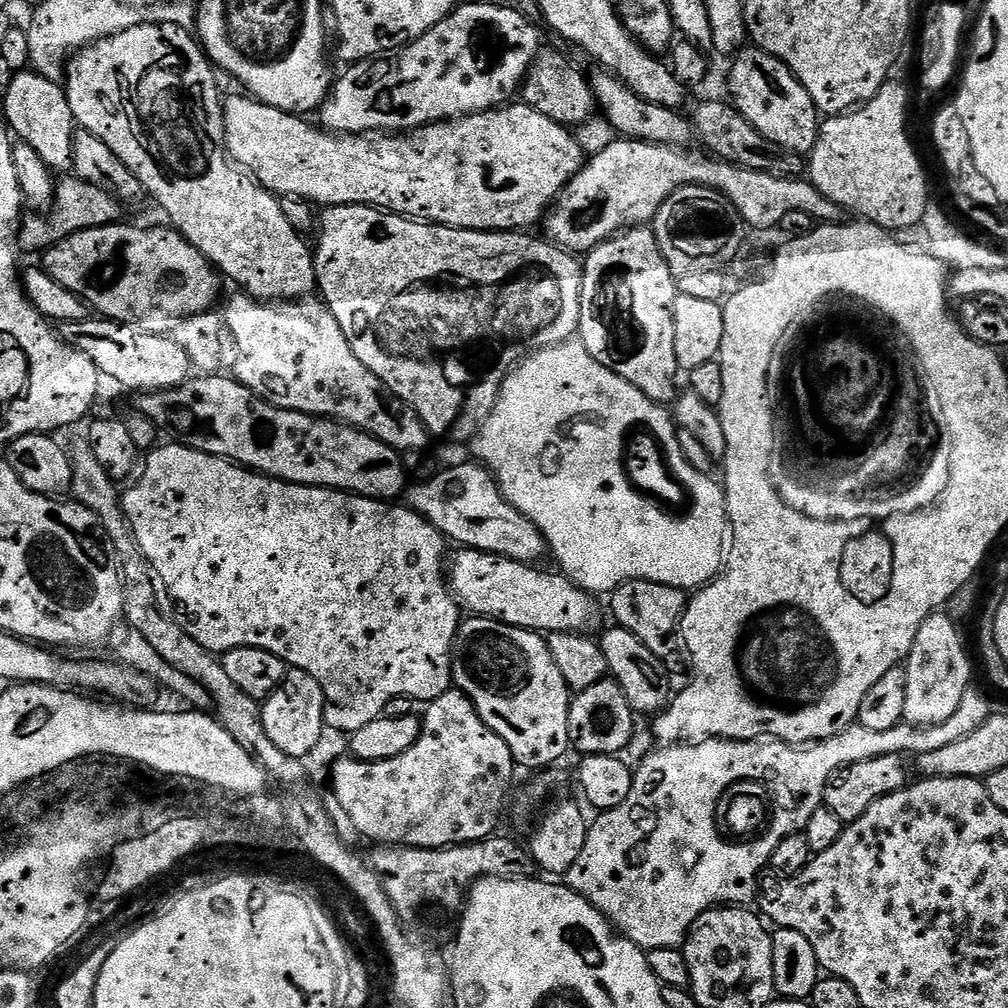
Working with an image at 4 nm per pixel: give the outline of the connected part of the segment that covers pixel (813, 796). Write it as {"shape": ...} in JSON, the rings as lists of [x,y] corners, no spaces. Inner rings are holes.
{"shape":[[[970,690],[962,698],[956,713],[946,722],[935,724],[932,728],[917,728],[915,724],[902,722],[890,730],[882,730],[881,732],[849,730],[838,733],[834,738],[826,738],[815,744],[802,744],[799,746],[785,744],[782,740],[771,738],[762,740],[718,740],[709,738],[695,742],[681,742],[679,744],[660,746],[657,752],[650,753],[641,762],[640,768],[638,764],[632,778],[630,795],[626,798],[626,802],[622,802],[622,806],[614,806],[614,810],[599,813],[595,817],[597,820],[593,819],[591,821],[586,846],[582,846],[582,854],[578,854],[578,862],[574,862],[574,866],[570,866],[568,871],[566,877],[567,887],[582,898],[586,898],[586,902],[590,902],[595,906],[620,935],[630,942],[634,942],[638,947],[645,950],[650,948],[680,948],[684,944],[693,922],[708,909],[717,906],[748,906],[757,899],[758,877],[761,875],[759,872],[771,865],[774,850],[778,850],[778,846],[786,838],[803,833],[806,822],[810,822],[810,814],[814,814],[814,810],[818,810],[823,805],[824,787],[830,778],[830,774],[834,774],[834,770],[854,762],[866,762],[870,758],[882,758],[886,754],[909,754],[908,752],[919,754],[930,750],[942,750],[942,746],[950,746],[950,742],[958,742],[958,738],[966,738],[966,734],[978,730],[978,726],[982,726],[988,721],[989,715],[990,709],[988,709],[987,702],[976,693],[976,690]]]}

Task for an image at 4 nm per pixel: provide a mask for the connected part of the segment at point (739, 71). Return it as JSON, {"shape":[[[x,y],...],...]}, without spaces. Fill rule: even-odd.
{"shape":[[[755,46],[741,48],[732,62],[728,72],[728,92],[732,95],[733,108],[769,142],[787,152],[811,154],[822,120],[806,86],[802,86],[796,75],[781,60],[774,58],[774,54]]]}

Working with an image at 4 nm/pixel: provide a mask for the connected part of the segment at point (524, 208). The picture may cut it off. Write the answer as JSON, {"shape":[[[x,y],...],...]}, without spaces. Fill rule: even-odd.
{"shape":[[[247,94],[232,96],[223,101],[224,105],[224,136],[228,140],[228,155],[236,159],[236,163],[251,174],[267,192],[277,198],[295,196],[313,206],[350,206],[361,204],[367,208],[379,208],[386,212],[395,212],[398,216],[407,216],[409,220],[419,220],[425,224],[441,224],[447,228],[465,228],[475,232],[506,232],[509,230],[528,230],[531,224],[539,225],[546,213],[555,204],[560,191],[570,183],[586,163],[586,153],[580,141],[572,136],[567,127],[550,118],[546,114],[538,114],[528,104],[509,102],[499,108],[487,108],[484,112],[473,112],[471,116],[457,116],[455,120],[440,120],[436,124],[427,124],[421,128],[413,128],[407,134],[333,134],[327,130],[317,130],[307,124],[307,119],[291,112],[283,112],[274,106],[264,104]]]}

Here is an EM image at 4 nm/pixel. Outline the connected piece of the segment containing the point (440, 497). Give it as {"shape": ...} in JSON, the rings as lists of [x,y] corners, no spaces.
{"shape":[[[479,463],[456,464],[453,468],[437,471],[428,480],[420,480],[412,488],[407,503],[419,512],[456,546],[477,548],[480,552],[495,552],[501,558],[521,560],[535,565],[546,556],[544,536],[526,514],[522,514],[501,494],[492,473]]]}

